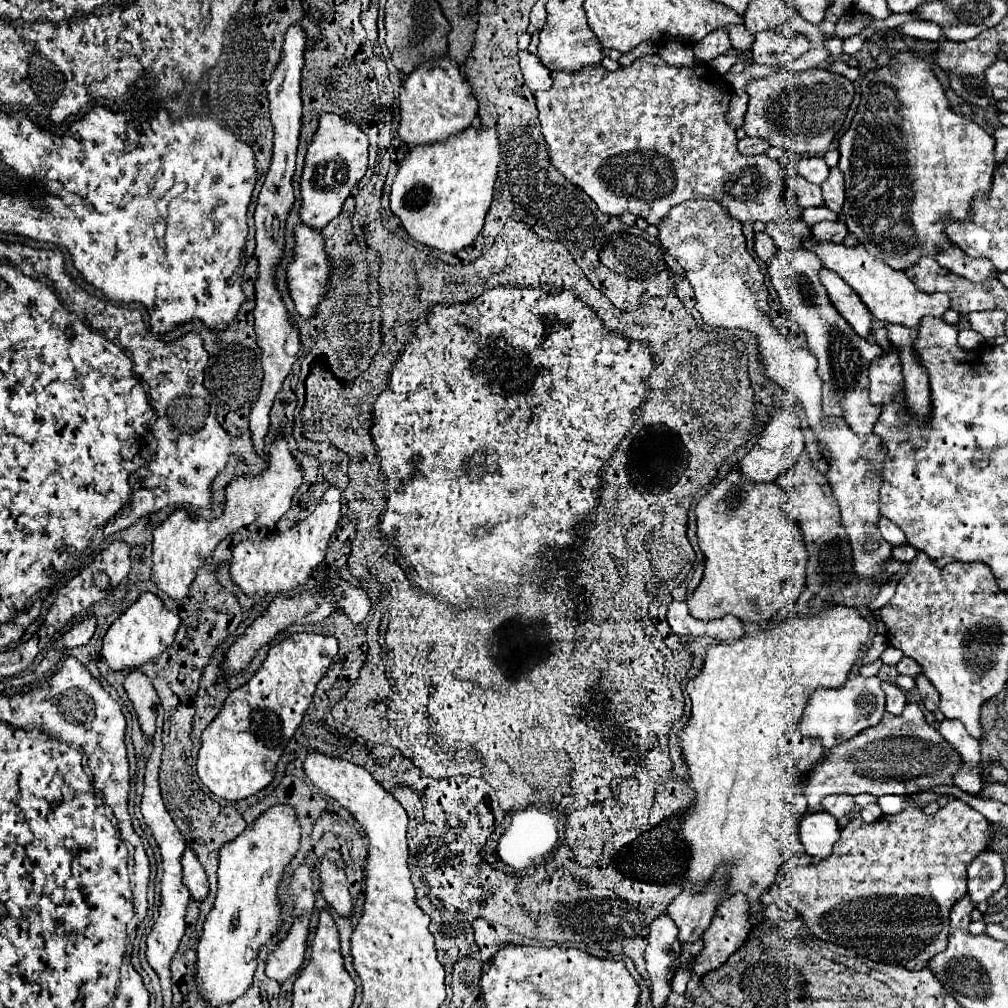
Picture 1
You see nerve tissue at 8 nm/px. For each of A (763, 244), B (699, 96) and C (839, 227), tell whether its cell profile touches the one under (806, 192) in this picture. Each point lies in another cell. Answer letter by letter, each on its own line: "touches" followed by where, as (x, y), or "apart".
A: apart
B: touches (784, 190)
C: apart

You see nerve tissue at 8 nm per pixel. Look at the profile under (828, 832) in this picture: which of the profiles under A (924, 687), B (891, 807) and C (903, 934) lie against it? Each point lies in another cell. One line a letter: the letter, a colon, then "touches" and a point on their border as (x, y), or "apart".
A: apart
B: apart
C: touches (833, 846)

